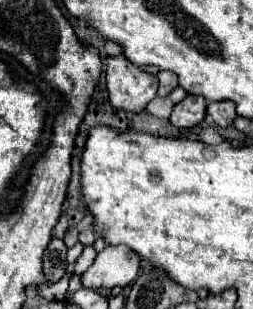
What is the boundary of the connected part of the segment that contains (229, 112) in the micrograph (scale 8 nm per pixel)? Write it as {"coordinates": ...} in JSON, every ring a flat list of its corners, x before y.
{"coordinates":[[223,100,223,102,211,102,207,104,207,116,215,120,215,124,219,128,227,128,233,124,235,120,235,104,229,102,229,100]]}

